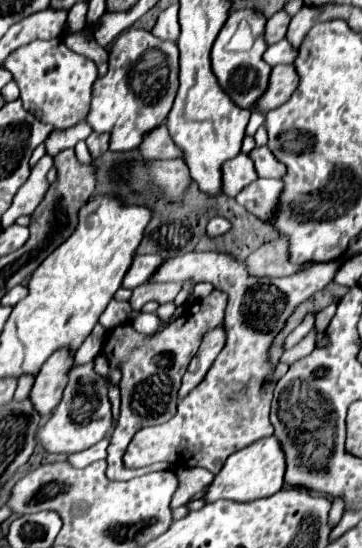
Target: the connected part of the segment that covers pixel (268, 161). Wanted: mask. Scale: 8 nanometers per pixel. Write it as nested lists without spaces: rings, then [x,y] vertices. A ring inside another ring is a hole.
[[[268,146],[254,148],[248,156],[252,158],[260,178],[276,178],[276,180],[280,180],[286,174],[286,166],[274,158],[274,154],[268,150]]]

